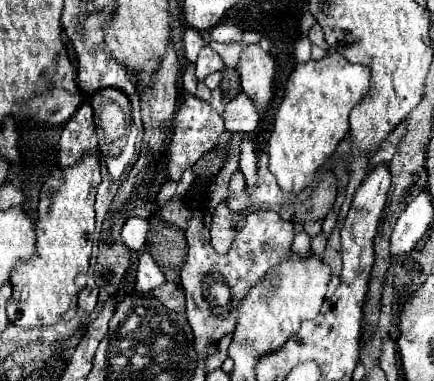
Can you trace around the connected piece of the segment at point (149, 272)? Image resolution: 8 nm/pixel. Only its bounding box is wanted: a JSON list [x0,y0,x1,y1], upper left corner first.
[136,252,164,292]

